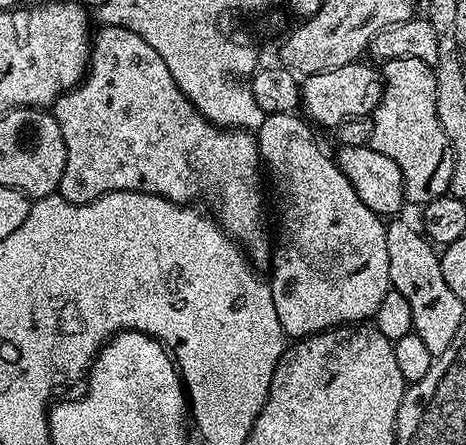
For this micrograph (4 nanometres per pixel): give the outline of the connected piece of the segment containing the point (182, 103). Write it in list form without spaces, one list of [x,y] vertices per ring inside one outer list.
[[[101,26],[99,30],[100,32],[97,35],[95,32],[92,39],[92,53],[88,60],[88,69],[80,86],[73,91],[65,91],[64,94],[59,95],[50,108],[52,116],[58,121],[58,129],[62,129],[62,141],[66,141],[66,169],[62,169],[62,181],[58,188],[60,196],[74,204],[89,203],[112,191],[141,191],[147,195],[157,195],[170,200],[171,203],[181,205],[195,204],[197,202],[195,199],[212,199],[213,205],[216,206],[216,211],[214,210],[216,222],[223,227],[231,239],[240,244],[253,264],[267,264],[274,250],[274,243],[271,238],[268,240],[268,231],[264,228],[264,195],[260,192],[260,175],[256,172],[258,169],[261,170],[262,160],[255,134],[248,129],[225,129],[211,123],[185,97],[182,89],[178,89],[174,77],[170,77],[170,69],[166,65],[166,61],[162,61],[162,57],[158,57],[158,53],[154,53],[154,49],[150,49],[150,45],[146,45],[146,41],[142,41],[142,37],[138,37],[138,33],[125,27]]]

